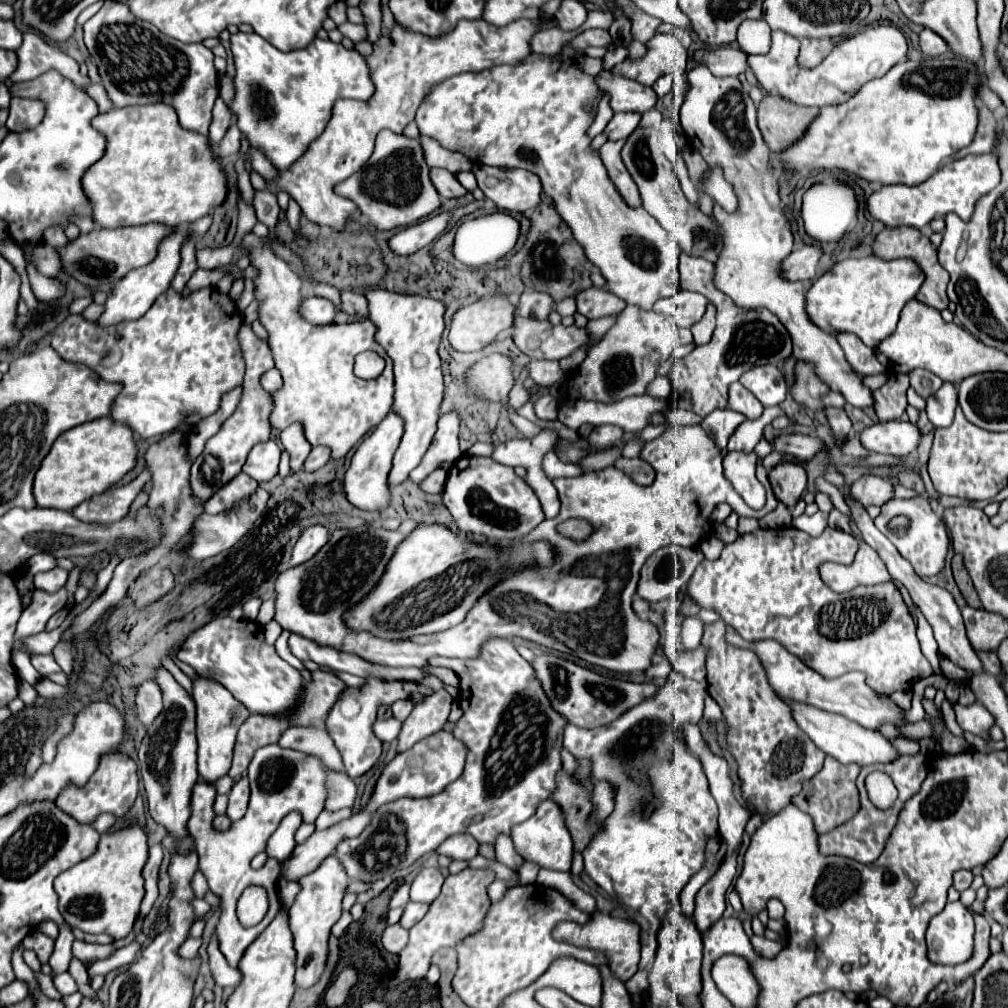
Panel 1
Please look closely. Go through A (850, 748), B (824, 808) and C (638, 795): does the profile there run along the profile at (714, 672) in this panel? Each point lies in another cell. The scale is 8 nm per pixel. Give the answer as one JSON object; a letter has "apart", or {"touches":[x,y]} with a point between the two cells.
{"A":{"touches":[803,731]},"B":{"touches":[810,778]},"C":{"touches":[706,687]}}

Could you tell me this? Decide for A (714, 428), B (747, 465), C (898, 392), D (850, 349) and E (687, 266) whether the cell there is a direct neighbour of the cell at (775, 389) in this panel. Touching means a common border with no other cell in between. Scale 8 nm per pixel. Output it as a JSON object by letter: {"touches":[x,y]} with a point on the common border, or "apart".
{"A":"apart","B":"apart","C":"apart","D":"apart","E":{"touches":[754,367]}}

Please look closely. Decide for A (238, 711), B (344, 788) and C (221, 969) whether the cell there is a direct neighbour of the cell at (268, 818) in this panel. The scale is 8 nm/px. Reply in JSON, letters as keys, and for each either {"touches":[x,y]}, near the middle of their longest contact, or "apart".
{"A":{"touches":[207,782]},"B":{"touches":[327,789]},"C":{"touches":[223,953]}}

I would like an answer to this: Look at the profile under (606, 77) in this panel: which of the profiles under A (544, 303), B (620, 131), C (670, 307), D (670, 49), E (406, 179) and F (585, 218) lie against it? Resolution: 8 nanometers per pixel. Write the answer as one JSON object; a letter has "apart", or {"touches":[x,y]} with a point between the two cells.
{"A":"apart","B":{"touches":[629,111]},"C":"apart","D":{"touches":[629,77]},"E":"apart","F":{"touches":[598,84]}}

